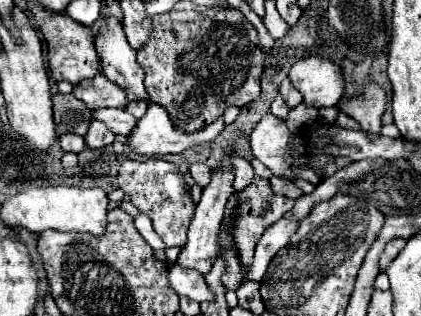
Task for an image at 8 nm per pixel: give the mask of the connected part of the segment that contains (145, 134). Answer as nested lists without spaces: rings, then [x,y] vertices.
[[[148,105],[148,111],[138,119],[136,127],[128,135],[128,145],[136,155],[166,155],[182,153],[188,147],[212,141],[224,129],[224,117],[218,117],[206,129],[198,133],[184,133],[172,127],[168,113],[158,105]]]

